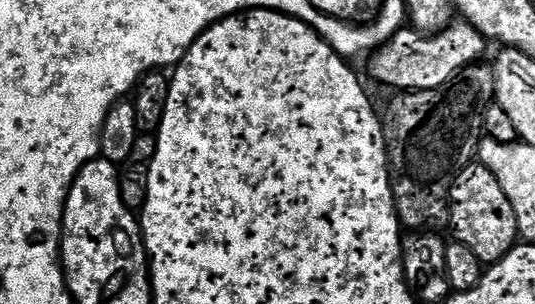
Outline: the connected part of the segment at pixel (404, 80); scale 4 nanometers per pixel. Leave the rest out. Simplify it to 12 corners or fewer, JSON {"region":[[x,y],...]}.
{"region":[[466,23],[396,28],[367,69],[391,91],[439,89],[485,39]]}

